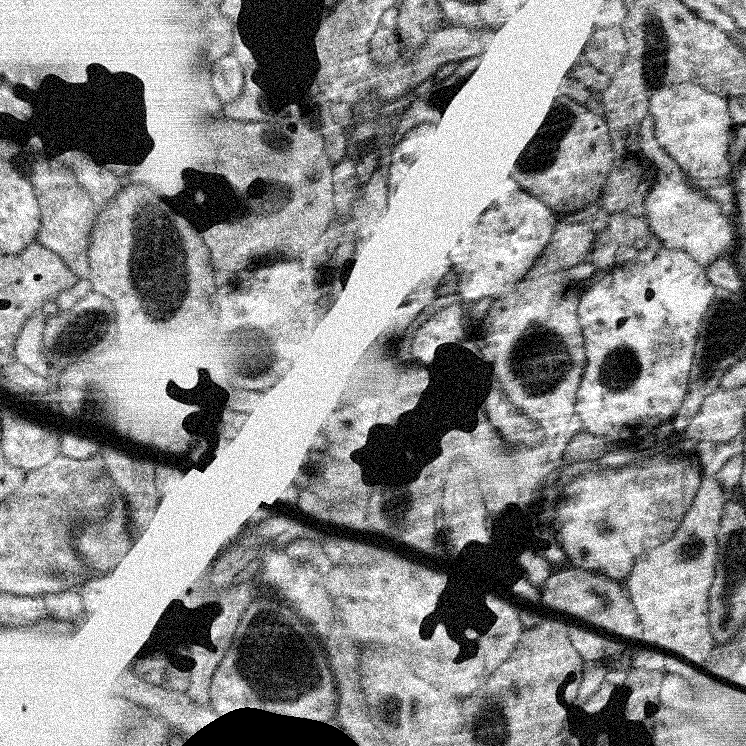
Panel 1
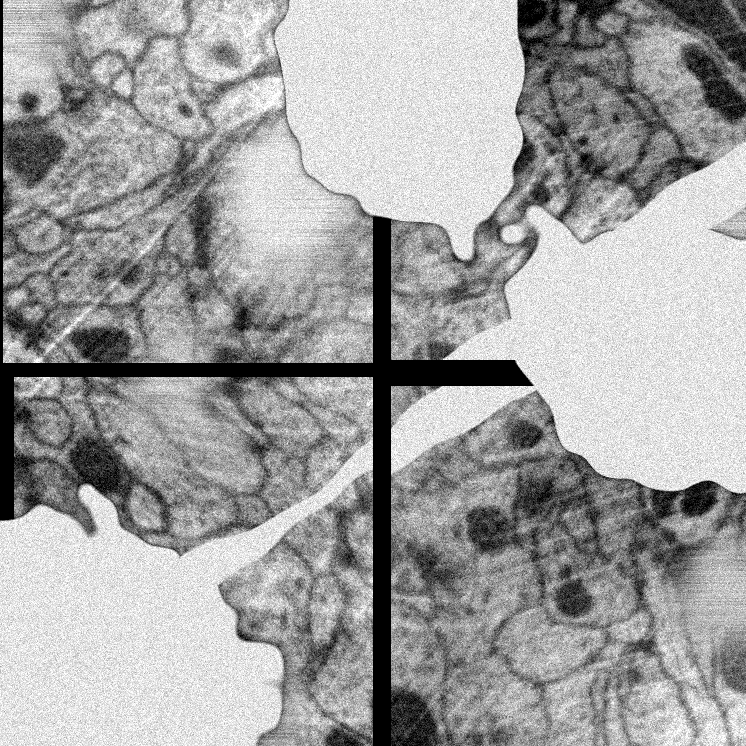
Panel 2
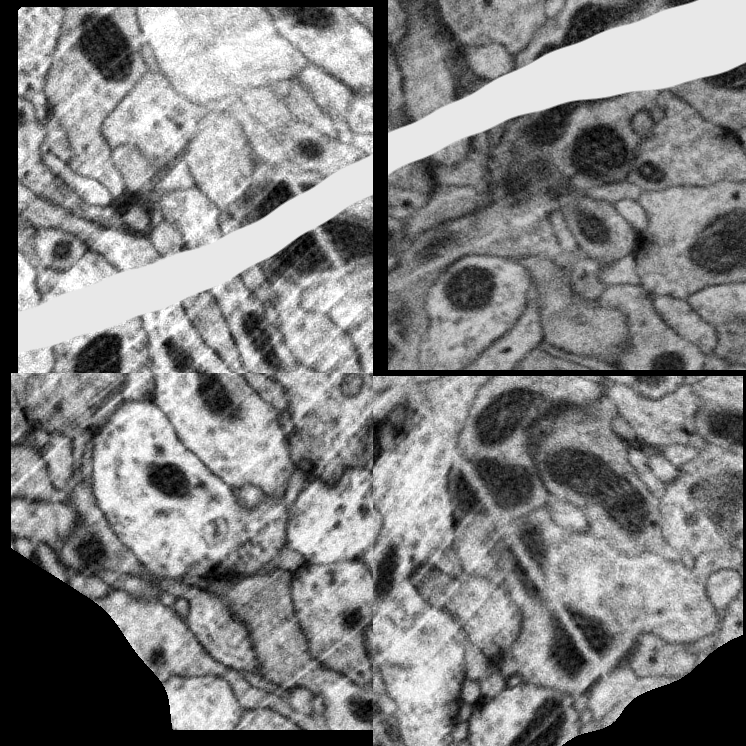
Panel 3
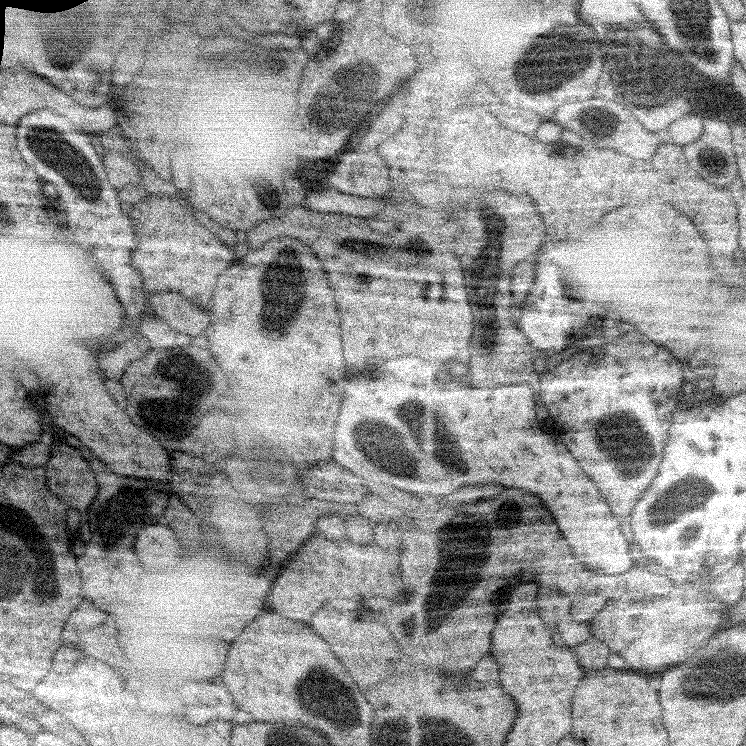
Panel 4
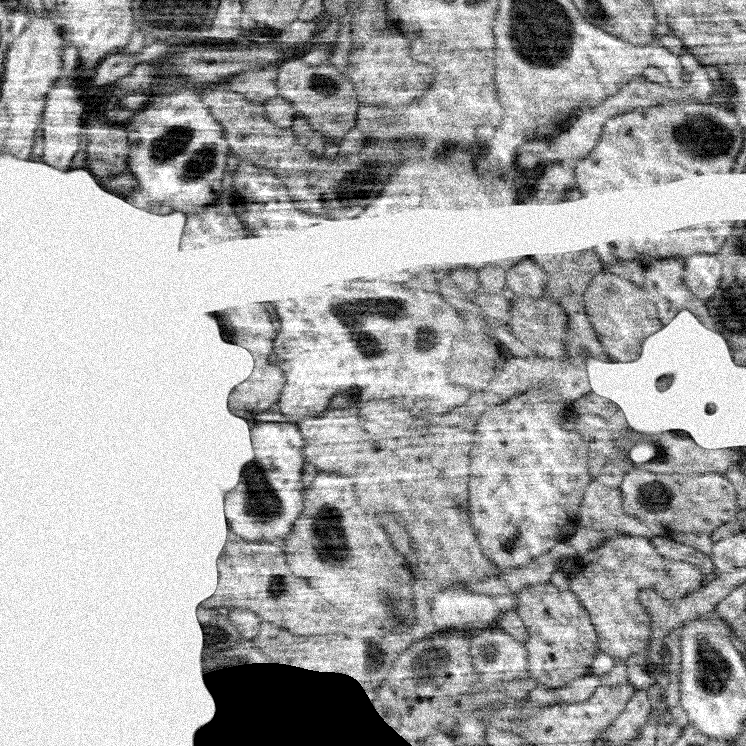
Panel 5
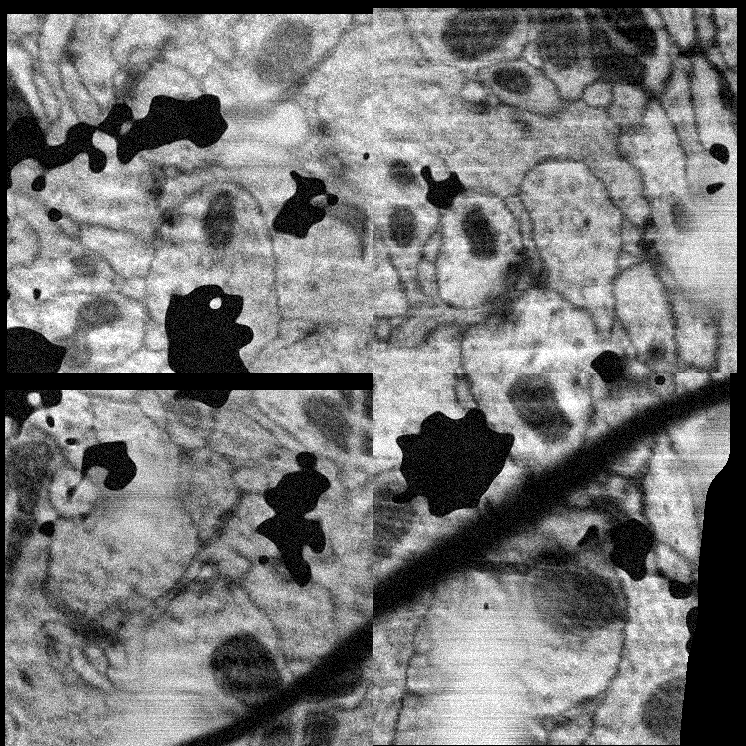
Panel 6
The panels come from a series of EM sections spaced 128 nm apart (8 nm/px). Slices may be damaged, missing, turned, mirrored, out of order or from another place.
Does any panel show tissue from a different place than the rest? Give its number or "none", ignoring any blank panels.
none

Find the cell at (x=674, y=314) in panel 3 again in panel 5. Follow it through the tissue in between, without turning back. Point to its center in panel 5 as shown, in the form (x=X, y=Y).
(x=606, y=579)

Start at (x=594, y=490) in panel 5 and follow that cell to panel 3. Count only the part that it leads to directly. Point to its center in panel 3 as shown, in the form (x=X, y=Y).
(x=724, y=233)

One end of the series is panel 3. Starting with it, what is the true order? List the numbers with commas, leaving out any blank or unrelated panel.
3, 1, 4, 6, 5, 2

